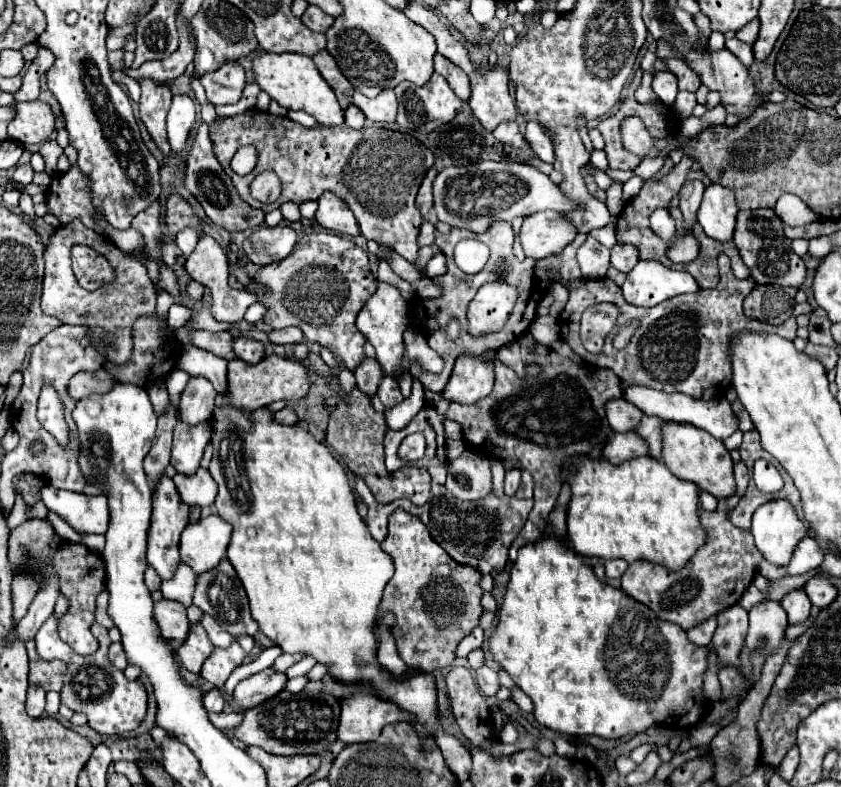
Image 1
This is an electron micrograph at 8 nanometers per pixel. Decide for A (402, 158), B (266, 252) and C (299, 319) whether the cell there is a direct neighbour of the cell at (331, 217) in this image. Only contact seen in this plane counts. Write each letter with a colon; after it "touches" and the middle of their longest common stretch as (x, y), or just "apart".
A: touches (346, 205)
B: apart
C: touches (340, 234)

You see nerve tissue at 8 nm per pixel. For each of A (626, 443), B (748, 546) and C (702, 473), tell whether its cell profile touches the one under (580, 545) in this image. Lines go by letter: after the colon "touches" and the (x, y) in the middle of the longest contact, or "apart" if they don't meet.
A: touches (623, 461)
B: touches (687, 561)
C: touches (677, 476)

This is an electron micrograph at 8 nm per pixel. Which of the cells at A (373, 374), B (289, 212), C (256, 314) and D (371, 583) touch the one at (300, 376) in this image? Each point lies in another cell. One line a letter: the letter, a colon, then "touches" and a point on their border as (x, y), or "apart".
A: apart
B: apart
C: apart
D: touches (238, 408)

